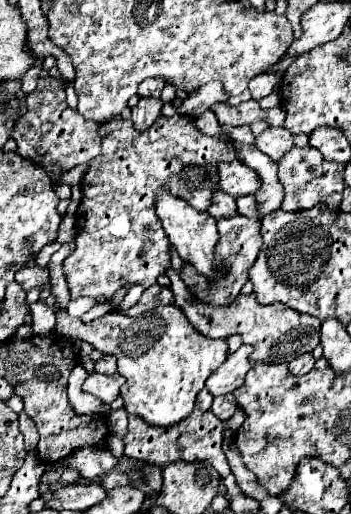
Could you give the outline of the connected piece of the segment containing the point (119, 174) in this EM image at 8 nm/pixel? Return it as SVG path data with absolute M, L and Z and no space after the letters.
M173 115L173 117L159 117L159 121L155 121L155 125L151 125L149 129L145 131L135 131L133 129L133 123L129 119L121 119L121 117L115 117L107 123L101 123L99 125L99 137L101 137L101 153L91 159L89 163L89 169L87 173L83 175L83 181L81 181L81 187L83 187L83 199L81 199L81 205L75 213L75 219L77 219L77 237L75 237L75 251L63 261L63 273L65 273L65 279L67 279L67 285L69 285L69 291L71 291L71 297L93 297L97 301L109 301L121 287L127 291L131 289L133 285L141 285L141 287L151 287L159 275L163 275L169 267L171 267L171 247L169 247L169 239L161 227L161 221L155 213L155 197L157 197L157 191L159 189L167 189L171 195L175 197L181 197L183 201L187 201L193 209L197 211L207 211L207 207L211 205L211 197L213 193L219 189L219 169L217 165L221 163L221 159L231 159L235 161L235 145L233 141L221 141L219 137L205 137L205 133L199 133L199 129L195 129L195 121L193 117L189 115Z

